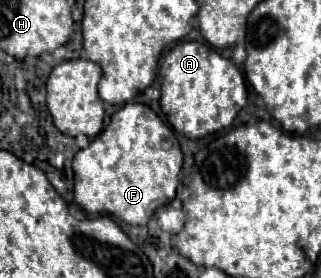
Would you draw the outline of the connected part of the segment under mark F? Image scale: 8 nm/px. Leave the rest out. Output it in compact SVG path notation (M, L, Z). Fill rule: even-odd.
M129 102L111 116L109 126L97 134L85 150L75 154L74 201L89 214L109 214L125 224L147 224L157 208L169 204L175 198L181 164L183 154L173 130L147 104Z

